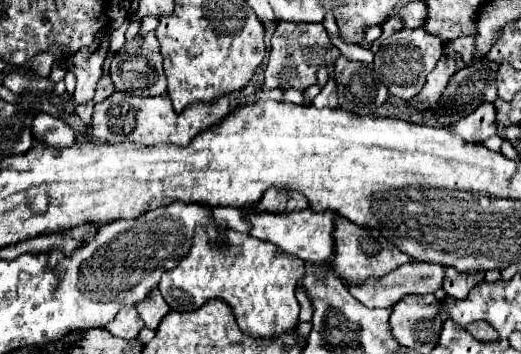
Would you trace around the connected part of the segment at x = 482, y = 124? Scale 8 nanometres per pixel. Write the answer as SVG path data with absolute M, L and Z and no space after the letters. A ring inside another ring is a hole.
M482 103L470 115L466 115L460 121L456 121L454 125L450 125L450 131L454 135L460 135L464 141L482 143L484 139L496 135L494 117L496 117L494 105L492 103Z

